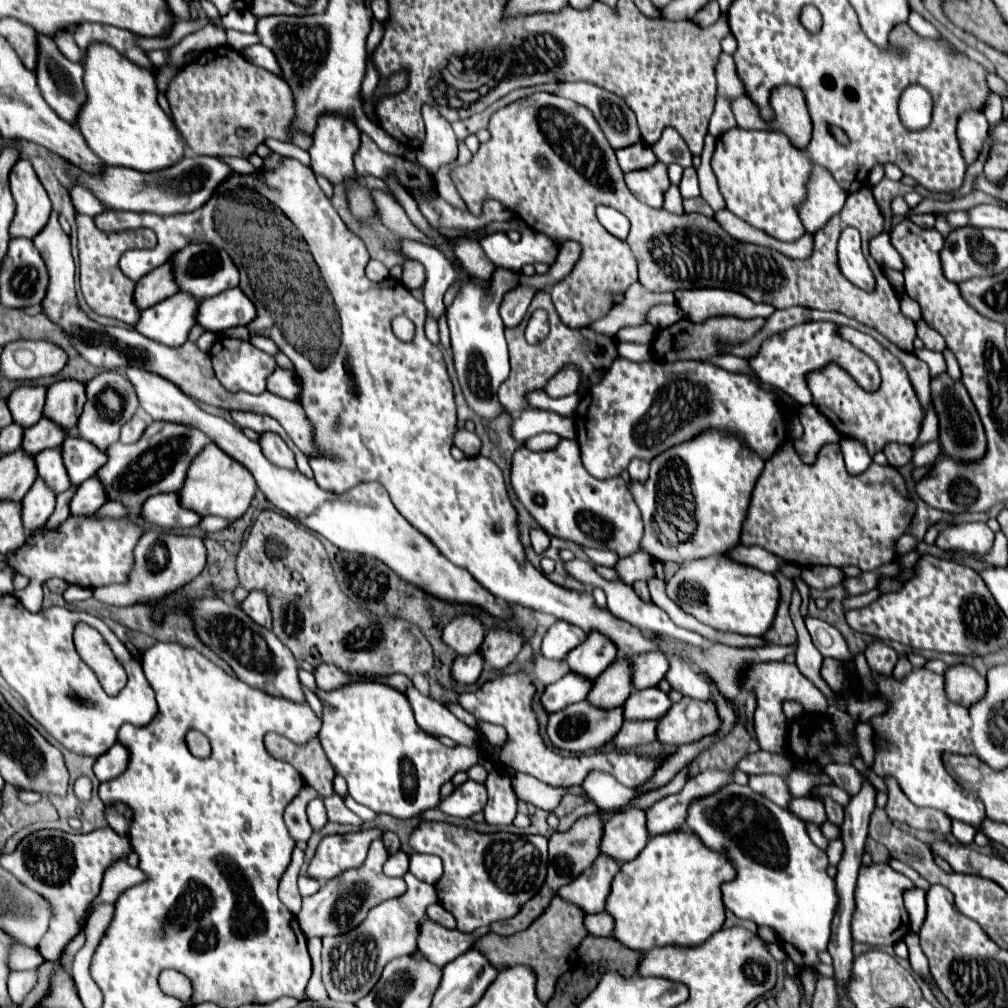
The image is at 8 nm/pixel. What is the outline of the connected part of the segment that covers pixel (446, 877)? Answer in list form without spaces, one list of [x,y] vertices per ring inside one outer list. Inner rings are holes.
[[[423,822],[409,838],[415,852],[437,854],[443,860],[443,876],[435,884],[441,906],[457,920],[459,932],[473,932],[499,920],[513,918],[545,882],[547,838],[511,832],[479,834],[475,830]]]

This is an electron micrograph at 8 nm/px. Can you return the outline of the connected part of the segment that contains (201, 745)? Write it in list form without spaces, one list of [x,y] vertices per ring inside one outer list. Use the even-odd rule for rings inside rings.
[[[190,730],[185,737],[189,751],[196,757],[205,758],[211,753],[211,746],[208,738],[200,732]]]

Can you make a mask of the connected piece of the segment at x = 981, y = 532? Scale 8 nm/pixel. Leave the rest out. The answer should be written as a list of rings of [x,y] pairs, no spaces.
[[[961,522],[941,530],[935,544],[939,548],[961,548],[969,554],[985,556],[993,548],[993,530],[985,522]]]

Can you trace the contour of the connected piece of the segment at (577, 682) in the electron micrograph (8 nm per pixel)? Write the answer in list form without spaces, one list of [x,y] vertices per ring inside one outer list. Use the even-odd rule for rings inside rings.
[[[565,674],[561,680],[549,684],[545,688],[545,692],[541,694],[541,706],[547,714],[559,712],[579,700],[583,700],[587,696],[587,692],[591,690],[591,680],[579,676],[579,674]]]

